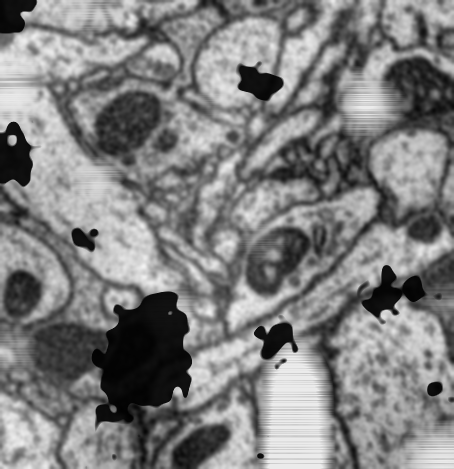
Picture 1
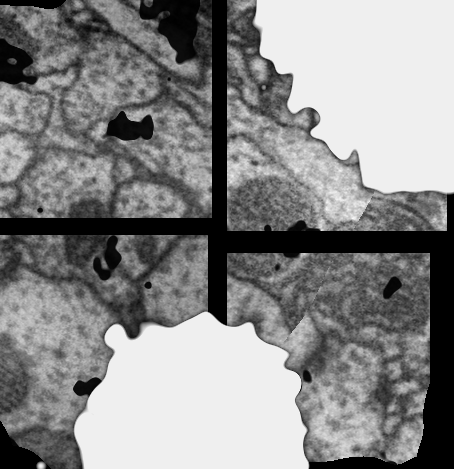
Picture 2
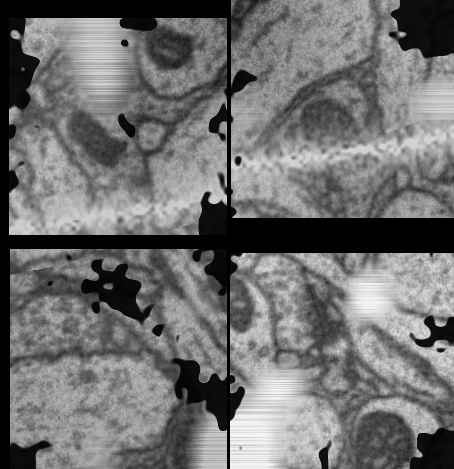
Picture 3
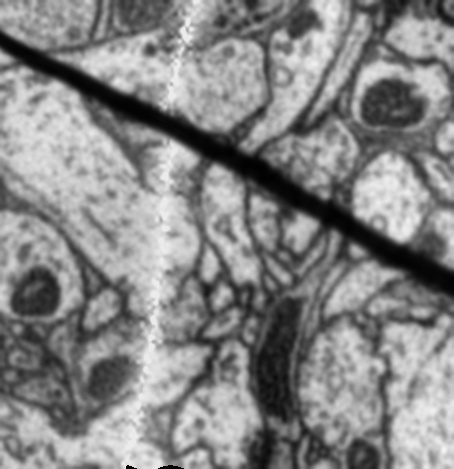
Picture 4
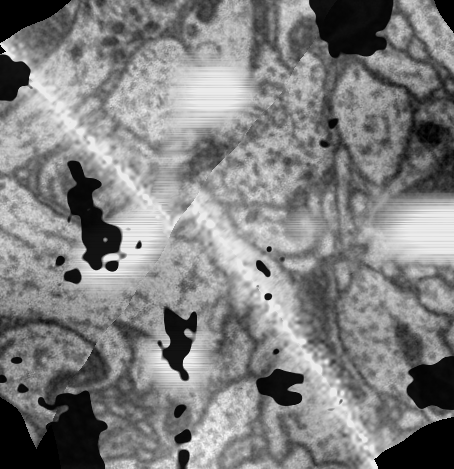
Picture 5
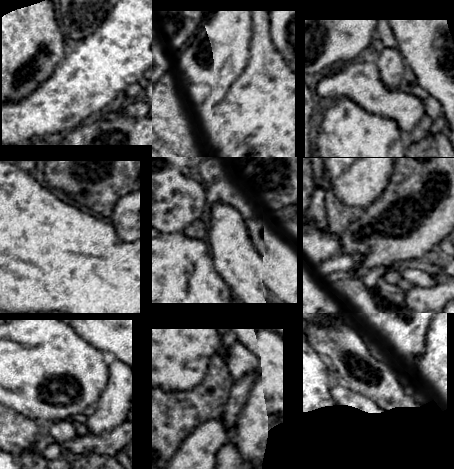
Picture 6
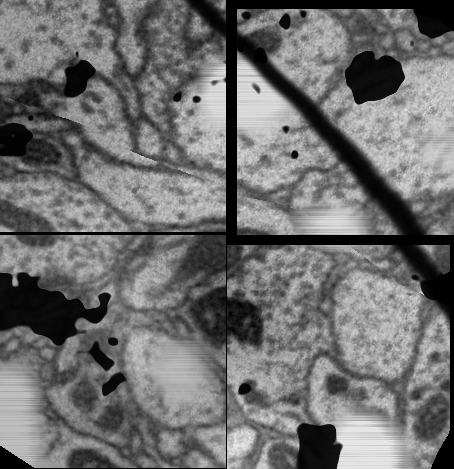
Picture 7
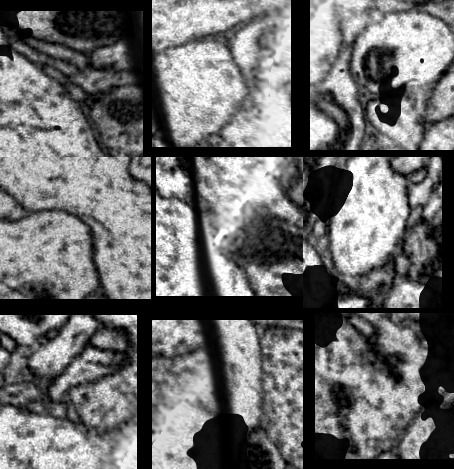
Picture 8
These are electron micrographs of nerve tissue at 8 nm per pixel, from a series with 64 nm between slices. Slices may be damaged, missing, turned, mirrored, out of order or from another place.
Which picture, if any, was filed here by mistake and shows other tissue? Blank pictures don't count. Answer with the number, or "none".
2

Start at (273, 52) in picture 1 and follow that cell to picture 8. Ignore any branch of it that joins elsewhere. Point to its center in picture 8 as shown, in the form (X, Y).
(188, 90)

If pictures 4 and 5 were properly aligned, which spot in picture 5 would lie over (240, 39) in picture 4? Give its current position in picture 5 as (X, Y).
(155, 38)

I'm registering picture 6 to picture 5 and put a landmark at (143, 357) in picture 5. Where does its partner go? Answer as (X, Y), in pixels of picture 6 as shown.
(119, 379)

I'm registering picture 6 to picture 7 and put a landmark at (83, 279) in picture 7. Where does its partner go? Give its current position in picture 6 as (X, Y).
(366, 286)

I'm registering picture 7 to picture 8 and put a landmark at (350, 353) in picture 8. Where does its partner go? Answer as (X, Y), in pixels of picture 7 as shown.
(68, 265)

